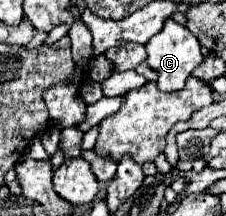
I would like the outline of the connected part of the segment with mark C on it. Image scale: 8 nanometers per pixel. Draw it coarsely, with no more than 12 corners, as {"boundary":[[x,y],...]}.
{"boundary":[[165,21],[135,71],[179,91],[203,59],[187,27]]}

